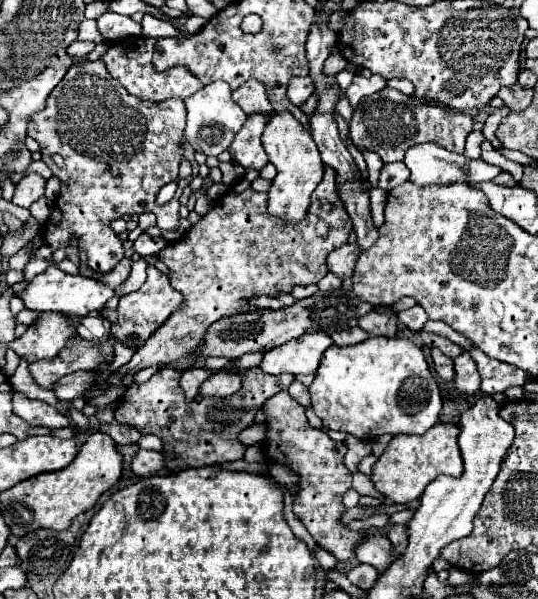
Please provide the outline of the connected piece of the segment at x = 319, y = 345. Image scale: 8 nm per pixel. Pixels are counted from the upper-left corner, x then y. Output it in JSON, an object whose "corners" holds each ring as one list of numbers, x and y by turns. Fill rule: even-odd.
{"corners":[[307,333,303,337,291,339,289,343,283,343,279,347,265,351,259,367,269,375,315,373,319,367,321,355,331,345,333,345,333,339,329,335]]}

